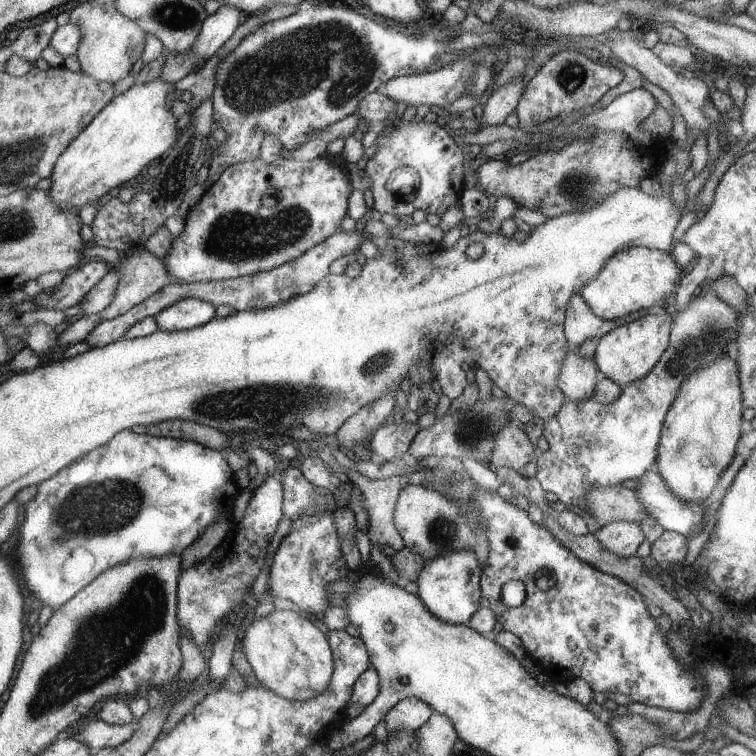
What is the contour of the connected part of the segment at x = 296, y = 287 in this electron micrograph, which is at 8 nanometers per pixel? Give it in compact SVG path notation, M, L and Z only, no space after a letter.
M356 229L353 232L336 232L330 236L324 243L319 243L310 251L307 251L300 259L292 260L285 263L279 268L270 271L261 271L254 275L239 277L238 279L225 279L224 281L207 281L202 283L169 283L164 286L162 291L156 295L144 300L141 304L134 306L128 310L123 316L101 322L90 332L85 339L92 347L104 347L108 344L118 341L132 329L137 323L148 317L160 315L166 308L171 307L175 303L179 303L181 299L198 298L199 300L210 301L212 305L228 305L237 312L248 311L253 309L269 308L279 303L291 300L294 296L301 296L312 291L317 287L320 280L325 279L329 274L329 267L336 258L350 255L361 246L361 233Z

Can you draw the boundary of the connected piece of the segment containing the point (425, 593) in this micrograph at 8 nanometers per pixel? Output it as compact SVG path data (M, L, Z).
M474 548L472 550L454 550L442 556L436 556L424 564L424 568L418 574L418 594L423 604L431 610L434 616L448 624L467 625L471 617L480 606L480 566L476 562Z

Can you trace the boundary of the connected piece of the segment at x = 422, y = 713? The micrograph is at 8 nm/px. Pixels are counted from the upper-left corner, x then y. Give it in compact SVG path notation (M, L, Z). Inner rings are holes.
M409 697L400 700L383 718L388 732L418 731L432 714L433 709L426 702Z

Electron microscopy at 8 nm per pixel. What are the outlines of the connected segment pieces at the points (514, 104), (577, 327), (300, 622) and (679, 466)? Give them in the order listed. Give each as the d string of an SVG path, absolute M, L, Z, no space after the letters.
M523 75L492 90L486 102L479 108L476 118L479 128L504 125L508 116L516 111L523 94Z
M575 295L569 303L568 312L565 316L565 332L567 341L570 342L570 349L579 350L586 340L600 341L613 329L624 324L630 324L642 316L648 316L651 312L651 308L650 311L640 310L636 314L626 316L624 322L620 322L620 320L610 321L593 314L586 302L579 295Z
M272 610L267 616L254 618L241 632L239 647L246 654L252 672L267 690L287 700L310 700L324 692L335 672L334 653L326 634L312 620L292 610Z
M727 352L718 354L718 358L702 366L698 372L692 372L680 384L679 396L676 396L671 411L667 413L656 472L682 500L706 502L718 476L732 462L736 442L740 438L742 400L739 365L729 358Z

